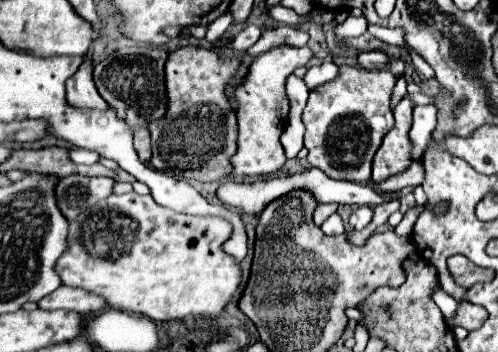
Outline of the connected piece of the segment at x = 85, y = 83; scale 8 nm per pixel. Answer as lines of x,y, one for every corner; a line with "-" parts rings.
87,54
81,68
67,80
67,102
75,108
109,110
109,104
99,96
93,84
91,70
91,54

